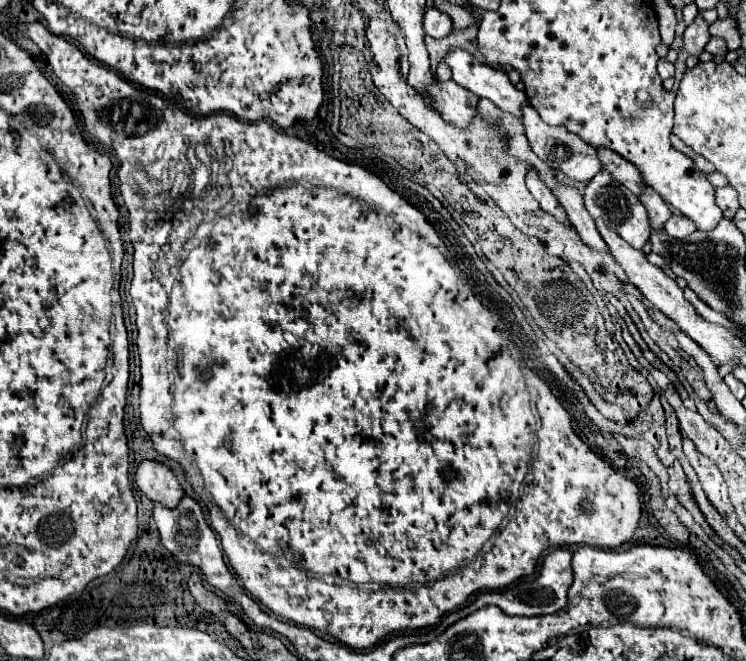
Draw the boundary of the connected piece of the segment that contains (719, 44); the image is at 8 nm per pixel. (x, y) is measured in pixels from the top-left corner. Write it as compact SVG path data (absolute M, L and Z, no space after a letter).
M711 37L707 43L705 50L712 55L725 55L728 52L726 42L721 38Z

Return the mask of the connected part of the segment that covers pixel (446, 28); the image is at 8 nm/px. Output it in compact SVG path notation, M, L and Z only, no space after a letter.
M429 7L425 11L423 29L425 29L427 35L431 35L435 39L441 39L441 37L445 37L451 31L451 27L453 27L453 23L451 23L451 19L449 19L447 13L439 11L437 7Z

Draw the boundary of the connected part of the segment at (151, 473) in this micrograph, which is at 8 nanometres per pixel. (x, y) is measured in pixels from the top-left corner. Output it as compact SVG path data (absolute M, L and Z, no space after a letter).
M145 457L137 465L135 483L151 501L159 501L167 507L175 507L175 503L179 503L179 499L183 497L183 489L173 469L157 459Z

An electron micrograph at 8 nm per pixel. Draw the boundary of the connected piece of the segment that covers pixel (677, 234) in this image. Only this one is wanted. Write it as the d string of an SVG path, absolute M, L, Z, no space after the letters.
M673 215L665 223L665 231L675 239L683 239L683 237L687 237L687 235L691 235L695 231L695 223L687 221L687 217L683 217L683 215Z

